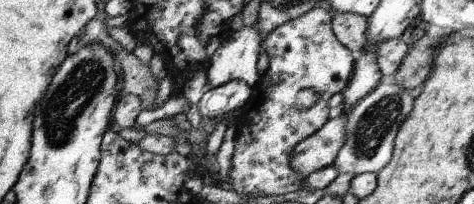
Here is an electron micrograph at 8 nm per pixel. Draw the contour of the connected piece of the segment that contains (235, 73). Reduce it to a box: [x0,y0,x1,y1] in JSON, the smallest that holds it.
[205,24,263,90]

